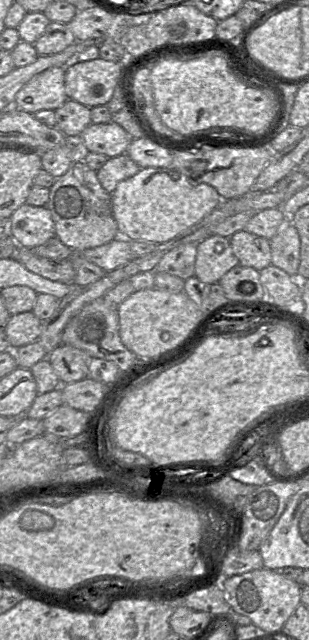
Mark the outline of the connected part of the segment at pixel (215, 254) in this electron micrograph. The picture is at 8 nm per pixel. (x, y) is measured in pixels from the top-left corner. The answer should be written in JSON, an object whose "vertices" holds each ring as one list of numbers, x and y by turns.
{"vertices":[[209,235,197,243,194,276,201,282,213,284,239,264,233,254,229,238]]}

